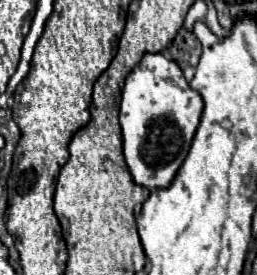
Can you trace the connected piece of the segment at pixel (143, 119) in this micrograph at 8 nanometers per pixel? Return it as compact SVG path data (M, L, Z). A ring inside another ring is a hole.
M146 52L142 56L126 78L120 102L124 158L136 184L148 190L170 184L190 150L202 108L202 96L190 88L176 60L166 58L164 52Z

